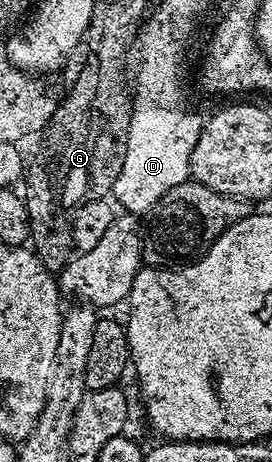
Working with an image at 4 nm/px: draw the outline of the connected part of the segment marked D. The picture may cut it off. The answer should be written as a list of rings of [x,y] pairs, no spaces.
[[[186,109],[184,114],[171,114],[171,110],[143,110],[143,114],[135,118],[135,126],[129,124],[125,160],[113,191],[114,201],[119,201],[126,213],[146,215],[147,209],[157,204],[161,196],[177,188],[177,184],[188,181],[193,148],[197,136],[201,136],[203,123],[202,117]]]

